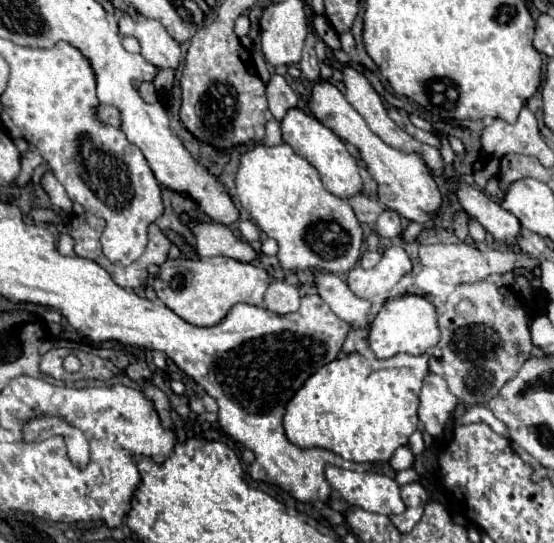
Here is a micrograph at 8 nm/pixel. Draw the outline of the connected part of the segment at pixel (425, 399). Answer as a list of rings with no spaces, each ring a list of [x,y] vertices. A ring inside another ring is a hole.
[[[428,373],[424,379],[424,387],[420,393],[418,419],[424,423],[426,431],[432,437],[440,437],[452,411],[456,407],[456,397],[448,391],[448,385],[442,377]]]

